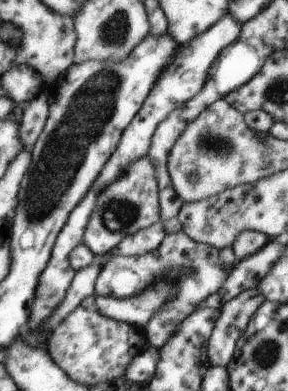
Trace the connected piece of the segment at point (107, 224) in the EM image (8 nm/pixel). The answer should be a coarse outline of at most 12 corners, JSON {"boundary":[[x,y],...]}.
{"boundary":[[148,156],[98,194],[82,244],[112,254],[162,222]]}

